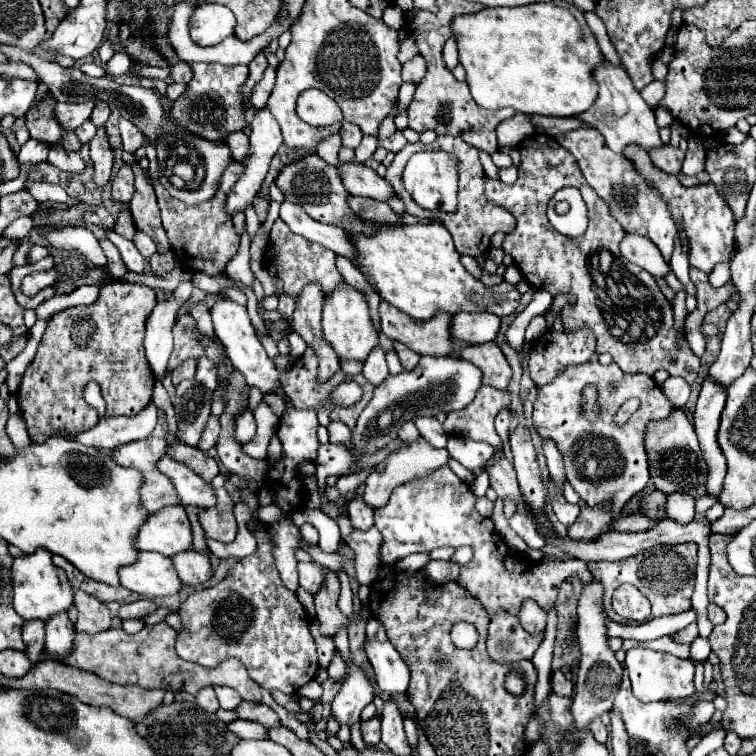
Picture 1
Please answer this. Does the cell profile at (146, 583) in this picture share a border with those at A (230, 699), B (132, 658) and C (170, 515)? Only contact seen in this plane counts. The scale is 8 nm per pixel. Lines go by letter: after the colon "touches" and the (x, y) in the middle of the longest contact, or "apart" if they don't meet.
A: apart
B: apart
C: touches (155, 552)

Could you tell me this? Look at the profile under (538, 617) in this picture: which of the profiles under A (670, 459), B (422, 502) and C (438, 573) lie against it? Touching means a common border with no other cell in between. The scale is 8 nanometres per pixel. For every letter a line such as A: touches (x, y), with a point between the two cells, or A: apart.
A: apart
B: touches (532, 601)
C: apart

